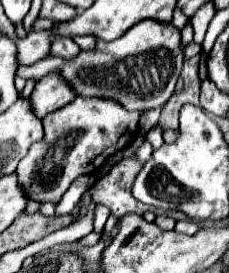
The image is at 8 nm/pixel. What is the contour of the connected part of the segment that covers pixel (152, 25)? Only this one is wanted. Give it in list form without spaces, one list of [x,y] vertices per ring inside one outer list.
[[[144,19],[130,27],[120,39],[98,41],[94,51],[82,51],[78,59],[62,61],[58,57],[46,57],[34,65],[20,65],[18,75],[22,79],[40,79],[50,71],[60,71],[68,83],[84,97],[110,97],[118,99],[130,111],[146,111],[164,105],[174,93],[174,85],[180,77],[184,63],[184,49],[180,41],[180,29],[172,23],[156,19]]]

